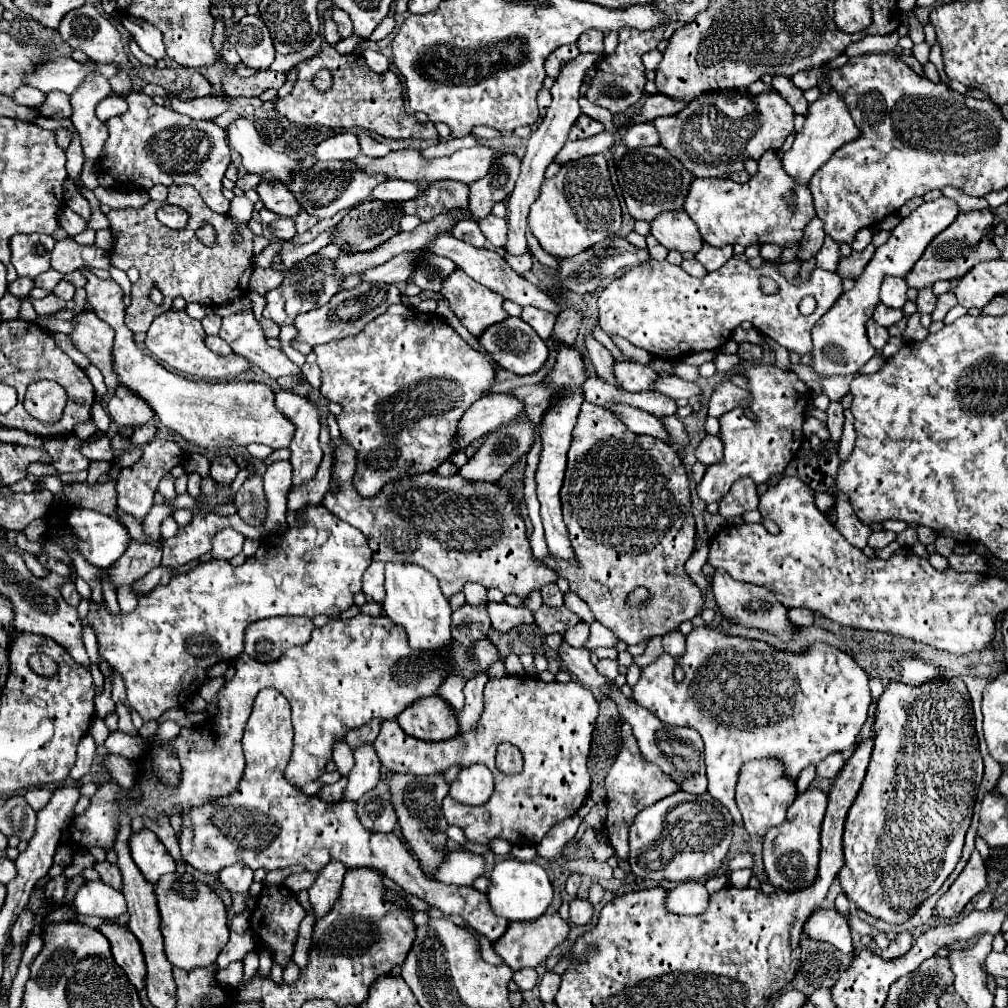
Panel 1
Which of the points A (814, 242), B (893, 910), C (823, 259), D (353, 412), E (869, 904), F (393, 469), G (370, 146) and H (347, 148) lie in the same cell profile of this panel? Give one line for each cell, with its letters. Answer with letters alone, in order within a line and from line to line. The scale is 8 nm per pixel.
A
B E
C
D F
G
H

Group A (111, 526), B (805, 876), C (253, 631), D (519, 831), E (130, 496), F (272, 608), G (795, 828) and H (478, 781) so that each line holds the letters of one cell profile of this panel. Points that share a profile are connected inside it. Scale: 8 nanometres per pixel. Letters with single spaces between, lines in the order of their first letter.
A
B G
C
D
E
F
H

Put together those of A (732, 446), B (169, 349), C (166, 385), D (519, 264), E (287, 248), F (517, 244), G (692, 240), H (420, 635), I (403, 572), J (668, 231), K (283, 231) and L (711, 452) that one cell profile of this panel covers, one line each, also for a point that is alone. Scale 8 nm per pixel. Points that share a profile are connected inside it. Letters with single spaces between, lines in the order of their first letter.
A
B
C
D
E
F
G J
H I
K
L

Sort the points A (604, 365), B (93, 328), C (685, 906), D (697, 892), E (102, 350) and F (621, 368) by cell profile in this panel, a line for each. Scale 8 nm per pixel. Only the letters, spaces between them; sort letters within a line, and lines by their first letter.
A
B E
C D
F

